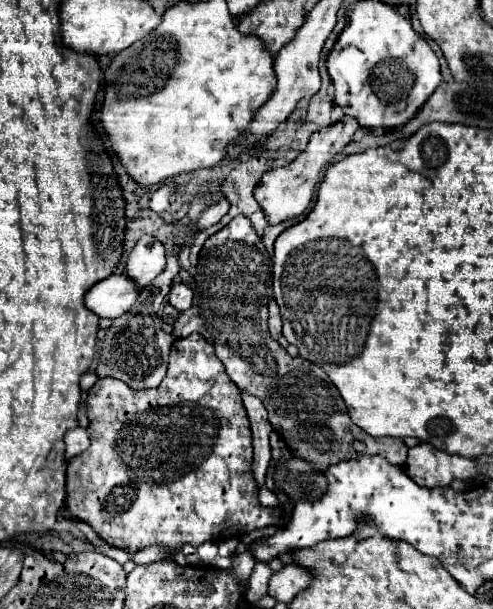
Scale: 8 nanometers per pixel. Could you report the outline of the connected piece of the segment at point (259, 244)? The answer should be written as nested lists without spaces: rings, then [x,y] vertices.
[[[244,215],[234,217],[224,229],[214,233],[202,247],[200,259],[196,265],[194,275],[194,305],[186,313],[180,313],[174,321],[174,337],[184,337],[190,333],[200,333],[206,337],[208,343],[214,345],[218,359],[224,363],[226,373],[230,379],[242,389],[252,395],[256,395],[266,411],[272,427],[282,435],[282,439],[288,443],[292,453],[296,457],[302,457],[306,463],[314,465],[316,471],[326,469],[330,465],[336,465],[338,461],[346,461],[358,457],[358,451],[354,449],[356,443],[364,445],[364,453],[360,455],[382,455],[392,465],[404,465],[408,457],[408,447],[398,437],[370,437],[366,431],[358,429],[348,415],[348,409],[338,393],[338,389],[332,385],[330,377],[324,373],[320,365],[314,365],[302,357],[290,357],[286,349],[280,347],[278,341],[270,339],[268,331],[268,301],[272,295],[272,257],[268,255],[264,241],[254,233],[250,221]]]

